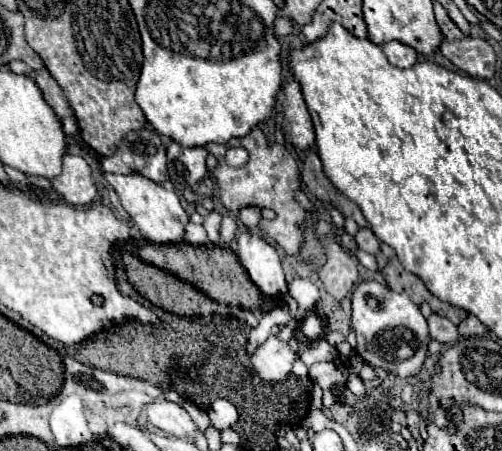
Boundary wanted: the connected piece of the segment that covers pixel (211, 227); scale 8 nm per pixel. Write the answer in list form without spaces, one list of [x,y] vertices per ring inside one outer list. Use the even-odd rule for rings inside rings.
[[[210,212],[206,218],[204,218],[204,228],[208,232],[208,240],[212,244],[220,244],[220,214],[218,212]]]

